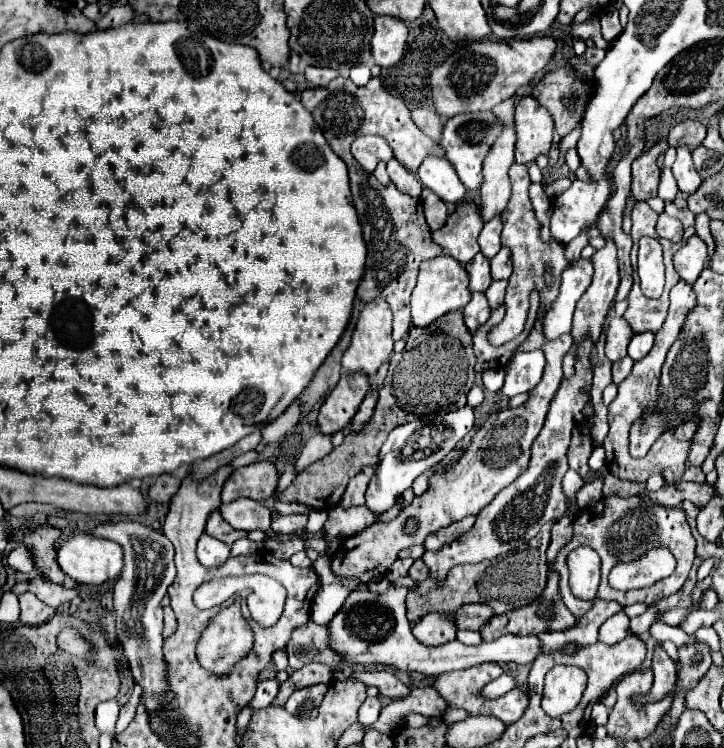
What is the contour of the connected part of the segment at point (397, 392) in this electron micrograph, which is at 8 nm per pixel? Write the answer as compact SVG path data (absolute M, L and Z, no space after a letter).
M461 310L447 312L441 320L435 320L425 328L413 326L407 332L405 342L405 350L395 352L389 360L387 378L379 390L379 400L371 420L363 426L363 430L349 432L343 438L343 444L329 456L313 462L307 470L301 470L293 484L281 492L281 502L299 502L313 510L331 510L339 504L347 482L363 466L377 464L379 448L393 428L437 412L459 408L467 402L465 396L475 384L475 354Z

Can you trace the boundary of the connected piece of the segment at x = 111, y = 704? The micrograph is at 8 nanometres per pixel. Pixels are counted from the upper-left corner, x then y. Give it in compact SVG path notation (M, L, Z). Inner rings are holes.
M113 698L113 700L107 700L107 702L101 702L95 710L95 722L97 722L97 728L101 732L113 732L113 726L115 726L115 720L119 716L119 700Z

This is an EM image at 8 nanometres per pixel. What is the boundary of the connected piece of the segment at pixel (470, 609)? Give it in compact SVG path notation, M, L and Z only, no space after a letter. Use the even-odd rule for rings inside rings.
M465 604L457 608L457 628L461 630L479 630L491 616L493 608L487 604Z

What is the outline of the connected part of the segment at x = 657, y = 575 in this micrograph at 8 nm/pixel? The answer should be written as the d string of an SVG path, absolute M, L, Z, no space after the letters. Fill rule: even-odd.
M651 548L643 556L631 560L631 562L619 562L609 574L609 584L615 590L635 590L635 588L647 588L667 576L671 576L675 570L675 558L669 552L669 548Z

